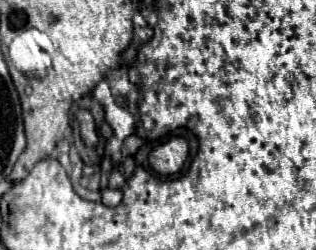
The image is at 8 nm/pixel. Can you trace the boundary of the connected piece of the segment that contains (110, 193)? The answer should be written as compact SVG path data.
M103 189L101 197L107 207L115 207L121 203L121 191L117 191L117 189Z

